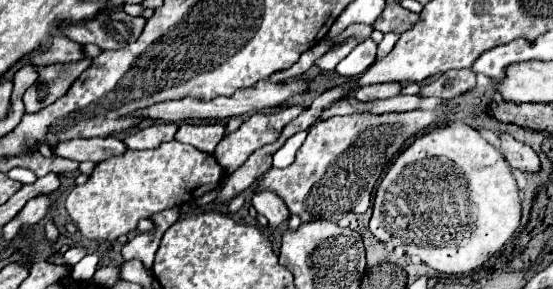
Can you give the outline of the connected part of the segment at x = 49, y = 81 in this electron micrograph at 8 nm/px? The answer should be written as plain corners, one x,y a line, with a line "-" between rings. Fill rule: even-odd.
82,58
78,62
70,64
52,64
52,66
36,66
38,80
24,92
22,100
26,106
26,112
40,112
54,100
62,98
72,82
92,64
92,60

